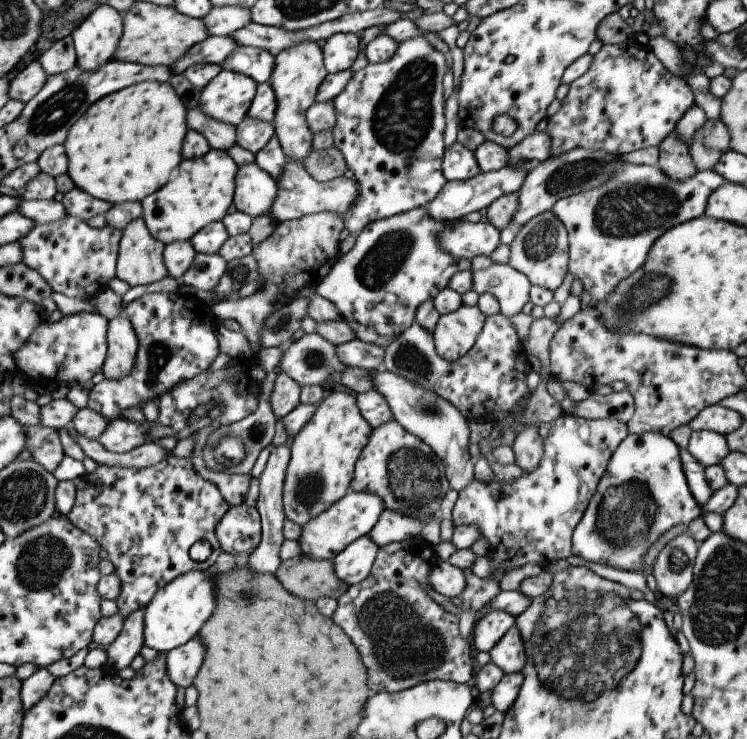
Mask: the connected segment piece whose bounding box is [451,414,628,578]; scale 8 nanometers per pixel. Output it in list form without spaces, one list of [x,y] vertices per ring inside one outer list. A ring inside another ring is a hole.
[[[560,415],[549,422],[548,434],[542,439],[543,453],[537,468],[531,472],[523,470],[516,480],[508,484],[497,482],[495,478],[491,482],[471,480],[457,494],[457,500],[451,510],[453,526],[477,526],[479,534],[489,544],[486,556],[495,578],[501,578],[507,570],[515,570],[525,564],[546,568],[553,561],[566,559],[571,555],[571,534],[583,516],[611,454],[625,436],[628,436],[626,426],[617,420],[581,420]]]

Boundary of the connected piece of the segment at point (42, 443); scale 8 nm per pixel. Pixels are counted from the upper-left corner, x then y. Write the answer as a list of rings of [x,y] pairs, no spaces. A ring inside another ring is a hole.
[[[36,422],[23,424],[26,449],[31,459],[47,472],[52,473],[65,454],[62,450],[57,430],[41,427]]]

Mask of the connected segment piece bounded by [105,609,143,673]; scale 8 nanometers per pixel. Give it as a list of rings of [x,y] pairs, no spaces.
[[[143,609],[135,610],[124,618],[119,634],[115,636],[109,647],[105,648],[107,654],[106,664],[113,667],[117,673],[130,666],[135,656],[140,654],[143,647]]]

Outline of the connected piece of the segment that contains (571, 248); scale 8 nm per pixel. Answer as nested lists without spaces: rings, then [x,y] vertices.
[[[625,164],[623,168],[617,168],[611,178],[607,178],[601,186],[586,188],[557,200],[551,206],[550,212],[557,216],[566,231],[568,272],[580,281],[583,294],[589,295],[592,302],[603,302],[621,280],[643,266],[649,248],[663,232],[704,215],[709,194],[723,184],[726,181],[713,169],[696,171],[685,180],[673,180],[656,166]]]

